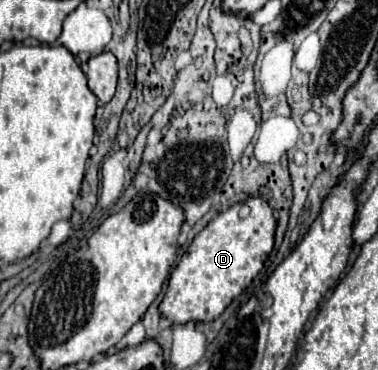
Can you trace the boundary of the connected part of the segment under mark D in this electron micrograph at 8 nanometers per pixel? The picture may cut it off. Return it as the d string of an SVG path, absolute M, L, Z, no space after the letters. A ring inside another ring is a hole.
M260 196L248 198L246 204L250 206L250 214L246 218L238 216L240 204L234 204L220 212L200 234L196 234L190 248L170 274L168 290L160 304L164 318L170 318L174 324L184 324L190 320L210 322L218 318L264 268L264 260L274 248L274 210L268 200Z

